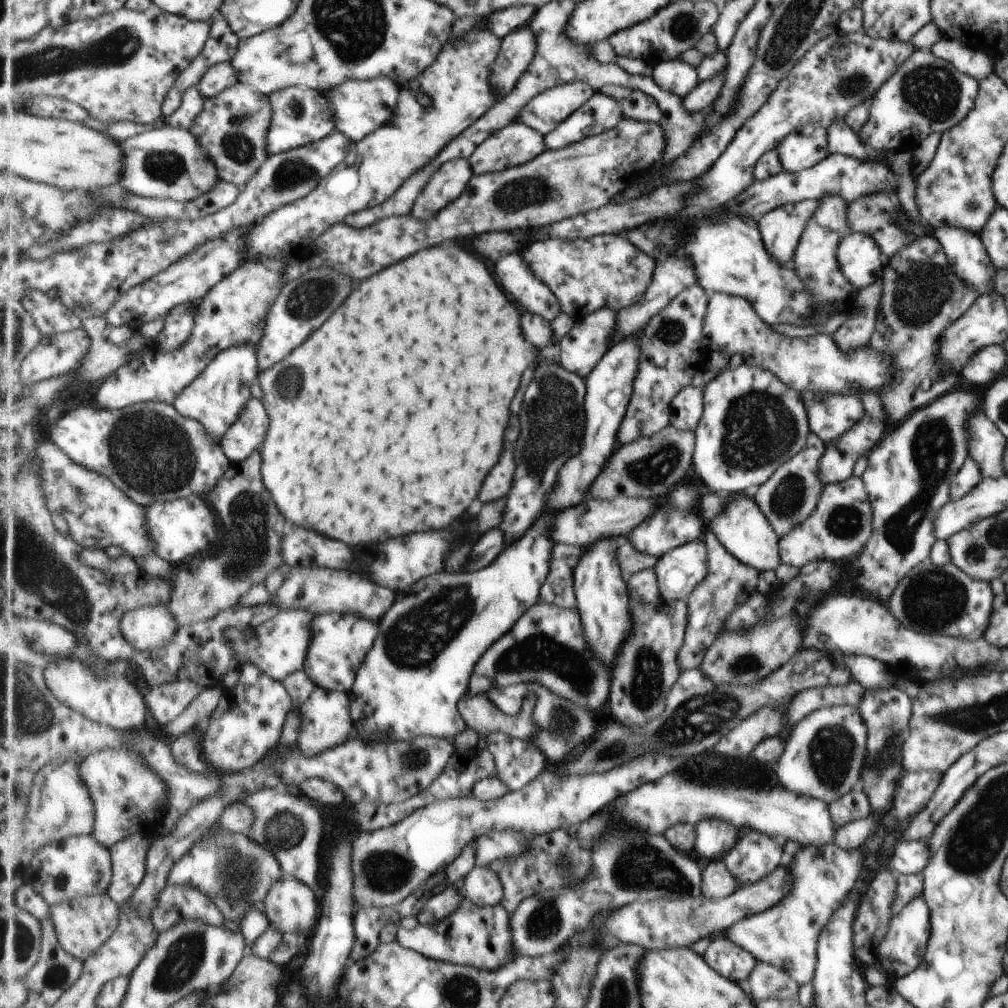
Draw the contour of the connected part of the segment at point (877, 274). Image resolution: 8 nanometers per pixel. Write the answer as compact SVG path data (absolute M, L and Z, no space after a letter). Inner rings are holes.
M848 231L839 240L835 255L841 272L855 290L868 287L882 276L884 258L876 241L866 234Z

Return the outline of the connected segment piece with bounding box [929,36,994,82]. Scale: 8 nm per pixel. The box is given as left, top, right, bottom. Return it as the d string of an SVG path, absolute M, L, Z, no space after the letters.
M943 36L931 45L929 51L937 58L949 61L958 71L975 77L978 82L994 72L994 58L958 40Z

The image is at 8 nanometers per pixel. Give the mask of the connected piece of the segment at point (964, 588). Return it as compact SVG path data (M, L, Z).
M927 558L908 572L905 584L898 584L887 608L905 628L913 628L915 632L975 640L988 628L993 602L995 596L988 582L972 579L951 562L937 566Z

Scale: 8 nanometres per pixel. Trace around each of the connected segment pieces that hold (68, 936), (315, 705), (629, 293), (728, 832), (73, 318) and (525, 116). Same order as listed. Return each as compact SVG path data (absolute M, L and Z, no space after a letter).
M107 892L85 897L81 901L53 905L51 912L61 946L82 961L92 957L115 934L120 925L120 904Z
M317 687L300 709L302 710L302 727L298 747L306 757L316 757L326 750L333 750L345 744L355 732L350 695L347 693Z
M595 235L590 239L548 238L533 241L522 252L526 265L559 299L562 312L576 321L589 312L609 307L617 312L643 300L656 272L655 260L619 235Z
M705 819L694 825L696 839L693 854L701 856L703 861L719 859L735 843L739 836L738 828L719 819Z
M29 289L21 298L24 307L32 314L43 336L53 336L83 326L81 318L61 301L53 301L41 289Z
M573 81L547 89L529 102L516 122L528 124L547 136L588 103L595 94L597 92L594 88L583 81Z

